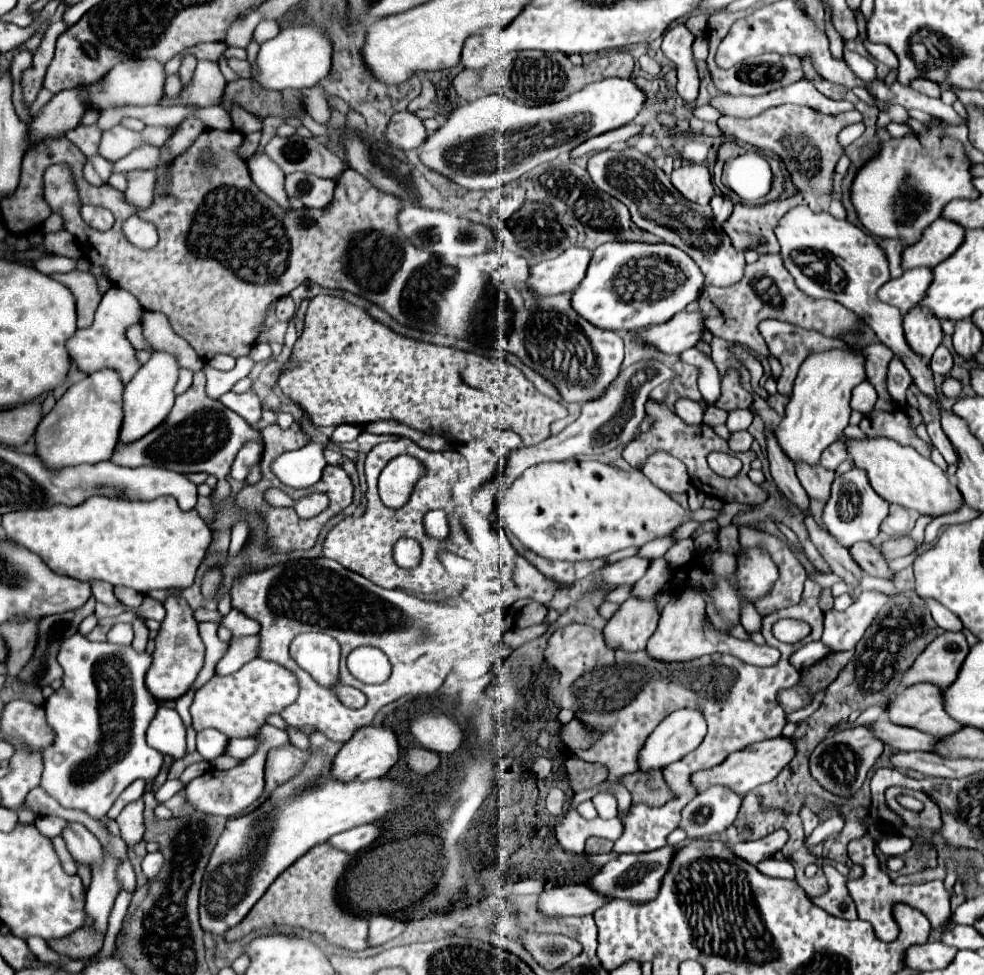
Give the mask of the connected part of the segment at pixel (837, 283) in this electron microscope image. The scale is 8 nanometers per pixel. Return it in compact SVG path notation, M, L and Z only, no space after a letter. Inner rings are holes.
M804 205L790 209L782 217L782 221L776 227L776 237L778 237L780 247L782 247L784 265L792 273L796 285L806 295L810 295L814 299L820 299L820 297L834 299L834 301L842 303L844 307L848 307L850 311L858 313L868 323L868 327L878 335L878 339L886 347L890 347L894 351L894 355L898 355L902 359L902 363L906 365L906 369L910 371L910 375L914 379L914 385L922 393L926 393L928 397L936 399L938 397L938 389L934 385L932 371L922 361L922 357L918 357L912 349L908 349L908 343L904 339L902 313L896 307L890 307L890 305L878 301L878 297L876 297L876 291L886 281L890 281L890 269L888 269L888 257L886 257L884 249L874 241L874 237L864 233L860 227L852 225L846 219L836 219L834 215L830 215L826 211L814 213L810 207L804 207ZM796 249L822 251L826 257L830 257L838 265L838 269L842 269L844 277L840 277L840 279L836 277L834 281L816 281L816 279L804 275L804 271L798 265L794 265L794 261L792 261L792 251L796 251Z

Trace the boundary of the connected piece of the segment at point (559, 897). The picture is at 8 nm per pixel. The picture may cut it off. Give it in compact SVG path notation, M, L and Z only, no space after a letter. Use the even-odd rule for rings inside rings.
M556 885L544 889L536 899L536 909L548 917L562 915L592 915L606 901L590 893L586 885Z

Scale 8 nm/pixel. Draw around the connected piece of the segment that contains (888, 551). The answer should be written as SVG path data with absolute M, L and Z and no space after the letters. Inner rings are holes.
M910 537L886 539L884 543L880 543L880 545L878 545L878 551L880 551L886 559L896 559L896 557L910 555L910 553L914 551L914 543L910 541Z

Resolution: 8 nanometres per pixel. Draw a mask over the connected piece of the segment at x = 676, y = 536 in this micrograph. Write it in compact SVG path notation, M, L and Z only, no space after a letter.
M685 523L682 527L678 527L674 533L672 533L672 539L674 539L674 543L678 543L678 541L682 541L682 539L688 539L688 537L692 537L692 533L698 529L698 523Z

